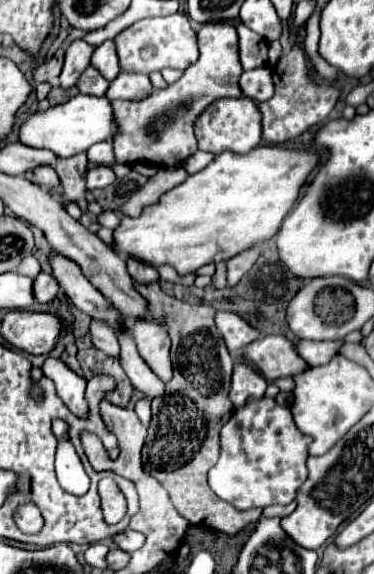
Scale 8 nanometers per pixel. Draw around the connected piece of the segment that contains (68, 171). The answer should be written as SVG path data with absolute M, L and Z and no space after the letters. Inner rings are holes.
M79 153L71 159L59 159L53 169L57 171L61 179L61 187L65 191L67 201L73 201L81 207L83 213L87 213L87 187L85 187L85 175L87 175L87 155Z

